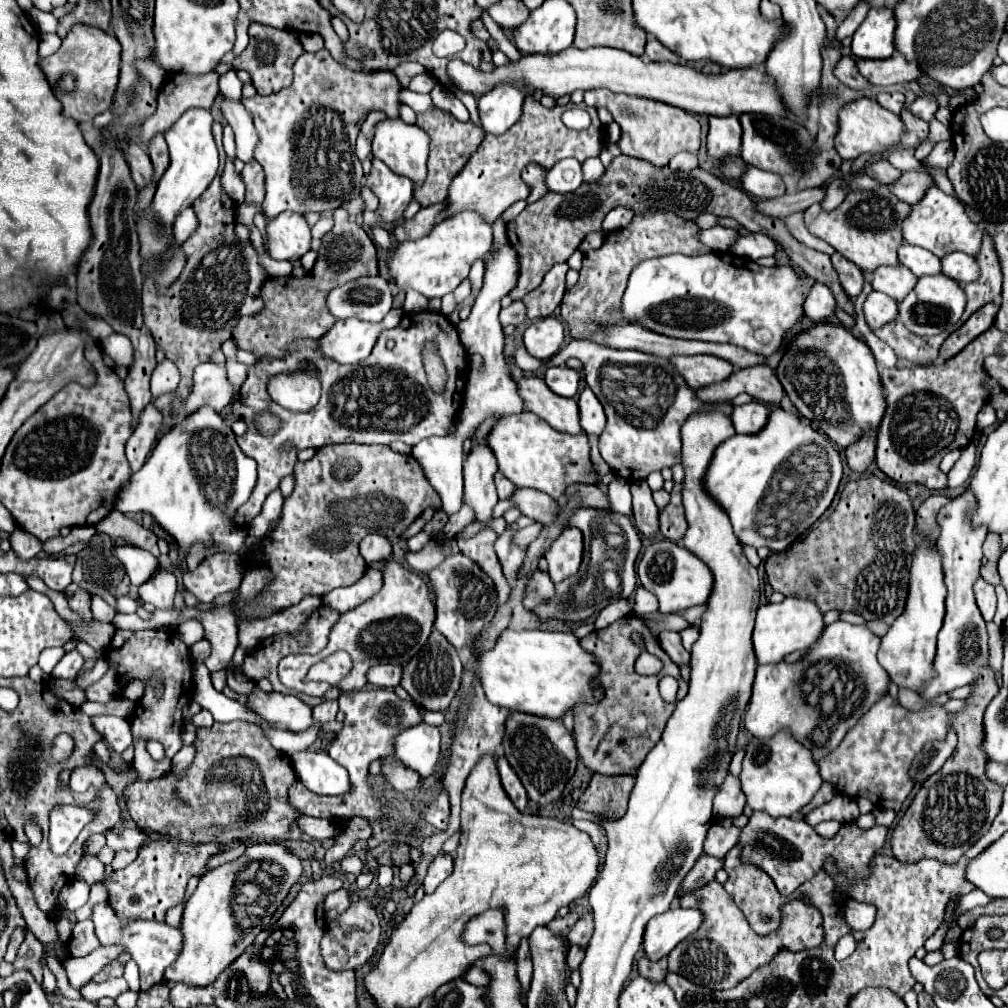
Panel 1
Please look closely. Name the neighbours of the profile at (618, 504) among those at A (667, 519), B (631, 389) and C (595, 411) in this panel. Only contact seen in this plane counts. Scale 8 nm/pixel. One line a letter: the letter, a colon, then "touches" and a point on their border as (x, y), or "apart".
A: apart
B: touches (623, 479)
C: apart

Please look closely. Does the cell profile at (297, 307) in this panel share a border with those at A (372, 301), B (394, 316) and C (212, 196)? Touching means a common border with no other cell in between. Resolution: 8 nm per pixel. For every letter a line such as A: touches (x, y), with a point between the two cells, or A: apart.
A: touches (342, 285)
B: touches (328, 331)
C: touches (253, 314)

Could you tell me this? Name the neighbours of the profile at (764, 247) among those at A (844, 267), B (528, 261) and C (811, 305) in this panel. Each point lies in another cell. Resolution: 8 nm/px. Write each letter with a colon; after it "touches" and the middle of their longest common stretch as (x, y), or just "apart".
A: apart
B: touches (766, 236)
C: apart

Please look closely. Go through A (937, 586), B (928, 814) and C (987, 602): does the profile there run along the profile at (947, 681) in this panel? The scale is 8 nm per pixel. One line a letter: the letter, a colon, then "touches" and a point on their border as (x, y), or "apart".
A: touches (942, 619)
B: touches (978, 673)
C: touches (976, 601)

